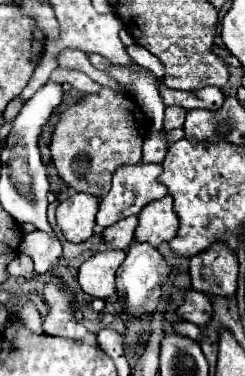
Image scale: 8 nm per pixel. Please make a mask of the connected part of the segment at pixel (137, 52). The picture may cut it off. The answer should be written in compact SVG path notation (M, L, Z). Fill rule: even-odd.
M130 45L130 47L126 47L126 51L128 51L128 55L130 55L138 65L150 69L160 81L164 79L164 67L162 67L162 63L160 63L150 51L146 51L146 49L140 47L140 45Z

